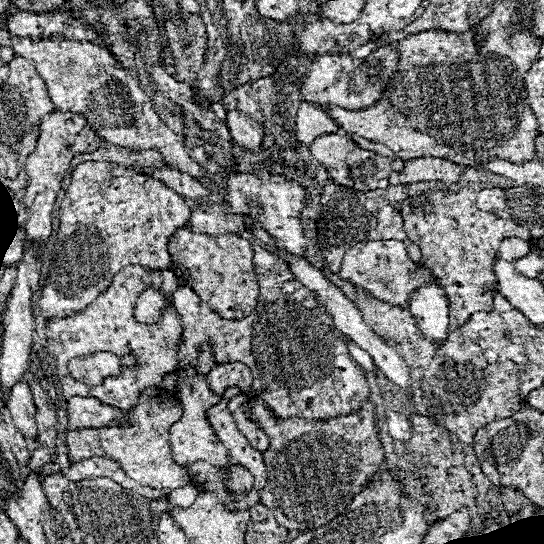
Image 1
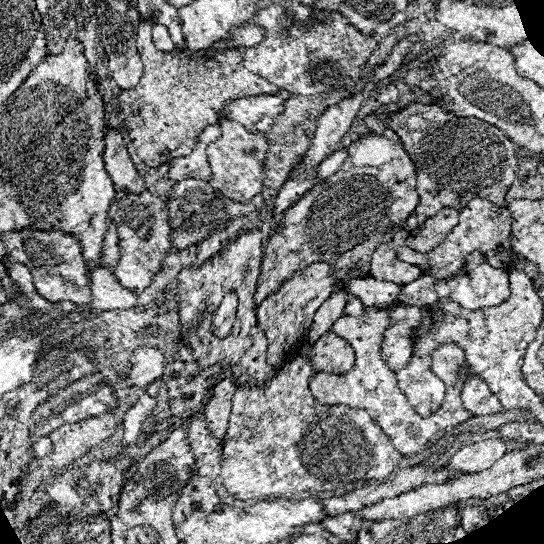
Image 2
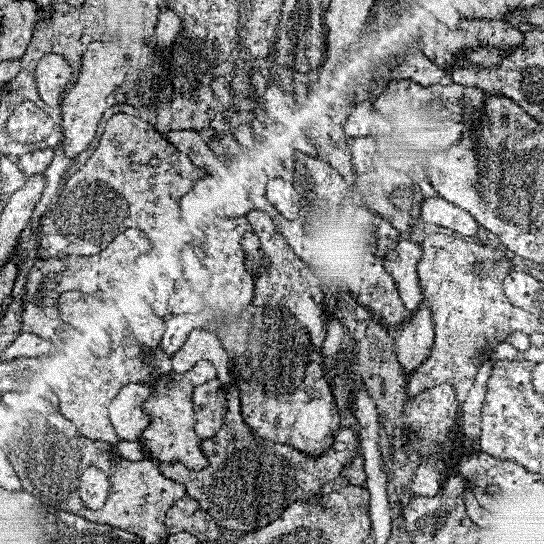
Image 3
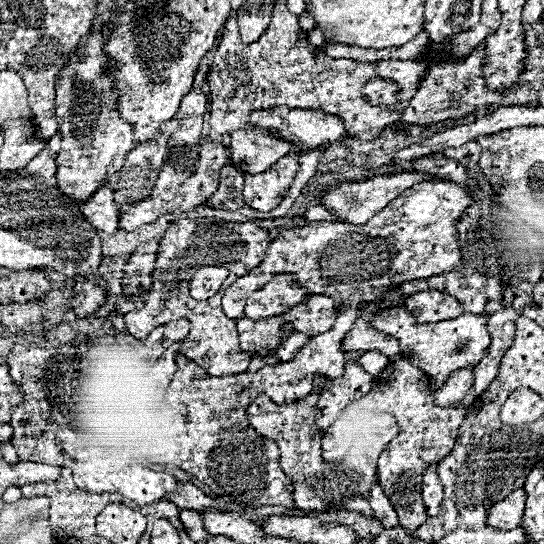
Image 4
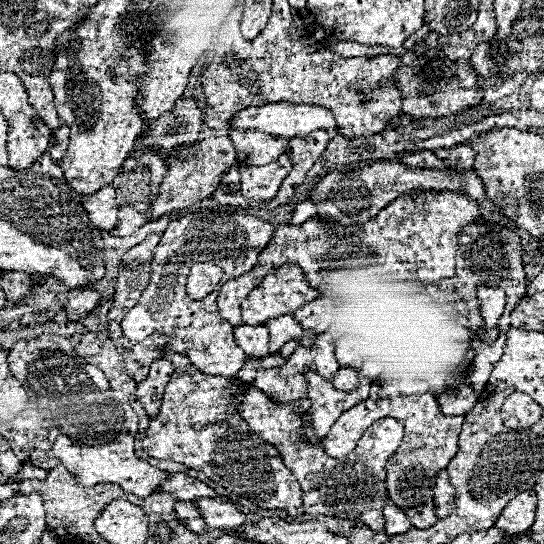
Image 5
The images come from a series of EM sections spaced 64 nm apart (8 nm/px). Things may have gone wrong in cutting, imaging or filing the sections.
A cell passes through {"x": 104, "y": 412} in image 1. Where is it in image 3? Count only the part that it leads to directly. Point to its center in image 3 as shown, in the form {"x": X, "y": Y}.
{"x": 24, "y": 345}

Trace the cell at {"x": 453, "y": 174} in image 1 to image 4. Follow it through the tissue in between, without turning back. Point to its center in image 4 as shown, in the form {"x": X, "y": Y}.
{"x": 186, "y": 129}

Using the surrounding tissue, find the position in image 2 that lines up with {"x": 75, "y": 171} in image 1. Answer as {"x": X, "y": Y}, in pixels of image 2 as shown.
{"x": 238, "y": 497}

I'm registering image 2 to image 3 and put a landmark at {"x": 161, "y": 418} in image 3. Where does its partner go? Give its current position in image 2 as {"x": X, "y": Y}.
{"x": 473, "y": 259}

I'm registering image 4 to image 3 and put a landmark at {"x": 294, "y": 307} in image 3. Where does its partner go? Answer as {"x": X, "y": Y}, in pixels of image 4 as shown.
{"x": 309, "y": 254}

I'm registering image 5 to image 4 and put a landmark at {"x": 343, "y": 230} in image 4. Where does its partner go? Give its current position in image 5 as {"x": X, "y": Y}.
{"x": 341, "y": 223}

